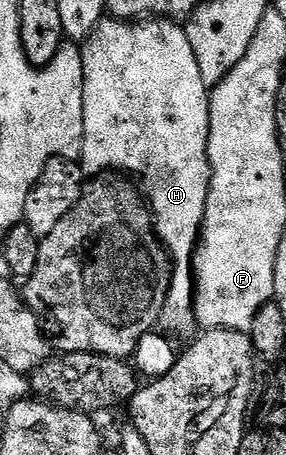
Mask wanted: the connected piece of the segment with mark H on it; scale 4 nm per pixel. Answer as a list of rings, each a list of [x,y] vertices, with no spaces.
[[[105,18],[80,49],[83,60],[81,170],[89,178],[113,173],[128,174],[139,181],[140,191],[153,214],[157,238],[164,244],[173,266],[160,327],[169,334],[178,332],[192,337],[199,328],[197,315],[193,313],[193,252],[201,234],[211,182],[210,89],[203,82],[185,28],[169,18],[134,21]]]

